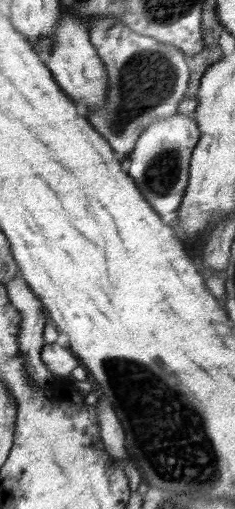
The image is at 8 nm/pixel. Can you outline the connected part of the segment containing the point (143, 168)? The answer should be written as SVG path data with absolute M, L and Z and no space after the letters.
M177 112L171 117L147 125L127 156L131 162L128 175L147 202L161 216L177 211L181 205L189 180L192 152L199 142L199 137L200 132L194 117Z

